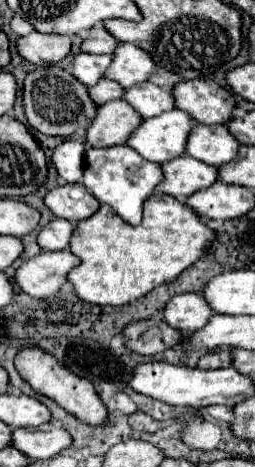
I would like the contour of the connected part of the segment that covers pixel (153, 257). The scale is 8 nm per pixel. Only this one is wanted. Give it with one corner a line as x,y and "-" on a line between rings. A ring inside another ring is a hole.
151,194
145,200
143,220
135,228
103,204
91,218
75,226
69,250
79,256
79,264
67,274
67,280
73,284
75,296
83,302
121,306
175,280
209,248
213,238
215,232
207,228
191,208
167,194

